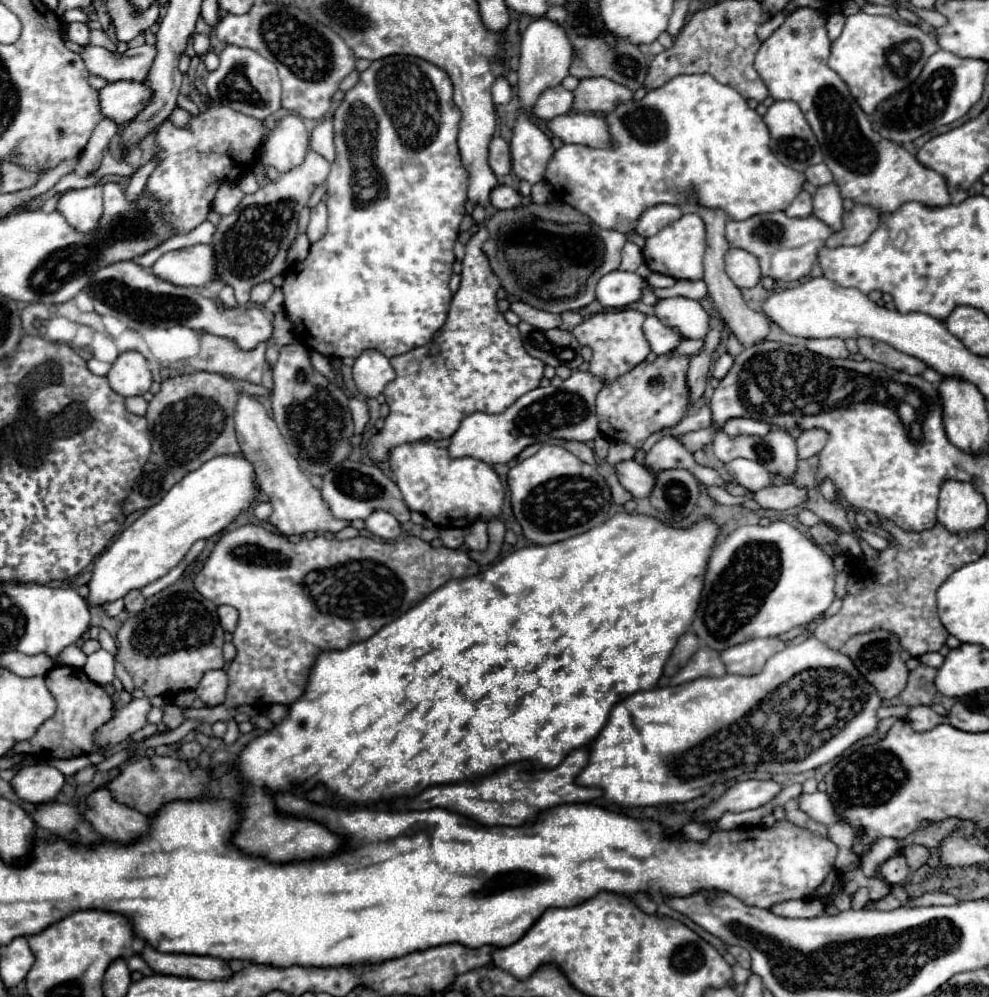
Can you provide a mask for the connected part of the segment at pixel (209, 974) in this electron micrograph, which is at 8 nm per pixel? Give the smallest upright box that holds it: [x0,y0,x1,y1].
[141,943,233,979]

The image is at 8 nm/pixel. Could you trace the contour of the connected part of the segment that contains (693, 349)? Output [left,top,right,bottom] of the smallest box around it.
[673,339,701,355]

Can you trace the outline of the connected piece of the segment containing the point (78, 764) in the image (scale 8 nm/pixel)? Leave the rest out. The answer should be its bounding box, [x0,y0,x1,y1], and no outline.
[49,755,91,775]

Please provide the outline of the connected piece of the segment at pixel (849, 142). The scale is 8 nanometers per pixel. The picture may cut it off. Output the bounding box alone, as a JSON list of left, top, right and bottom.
[755,7,949,213]

